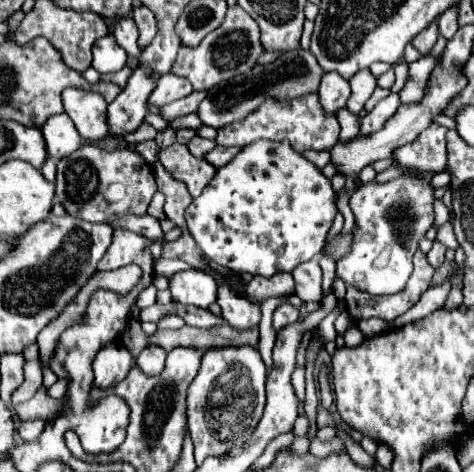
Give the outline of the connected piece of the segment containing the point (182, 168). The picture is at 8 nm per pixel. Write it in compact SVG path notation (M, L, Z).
M173 143L171 147L163 149L159 153L159 161L165 163L165 167L169 167L171 171L175 171L177 179L185 181L193 197L199 197L201 191L209 185L209 181L217 173L217 169L211 163L193 157L189 149L181 143Z

